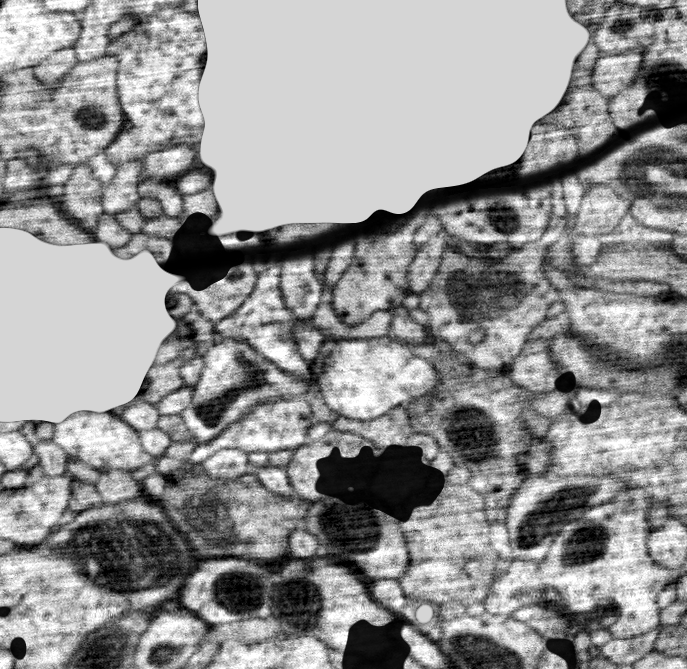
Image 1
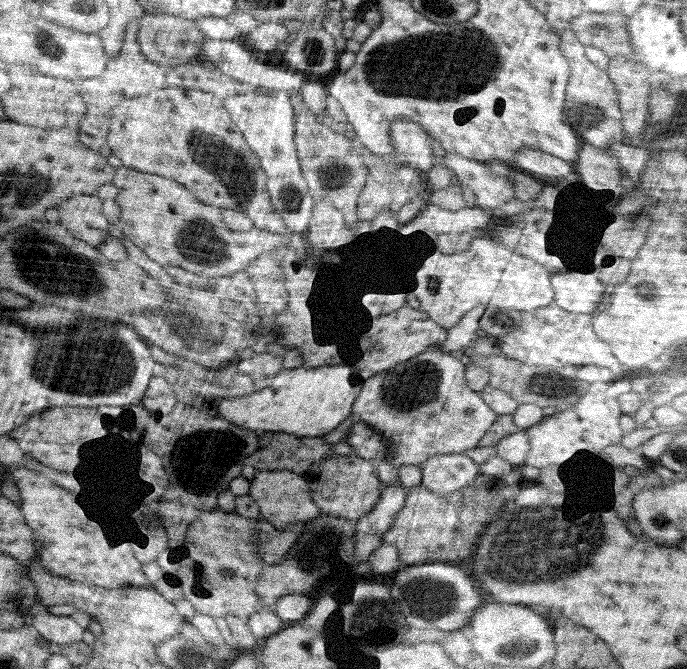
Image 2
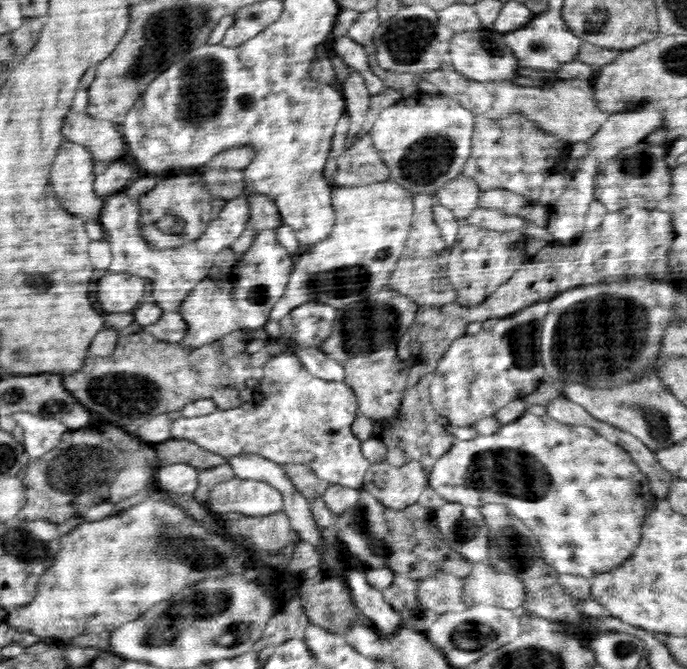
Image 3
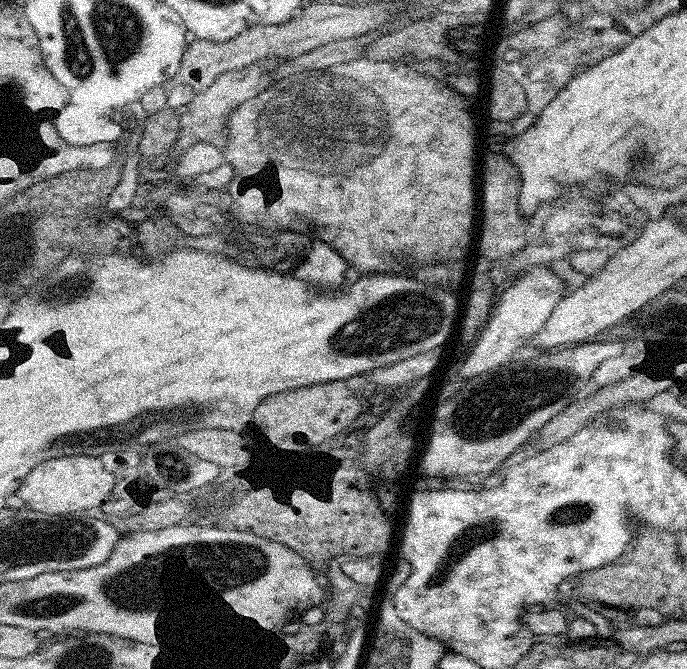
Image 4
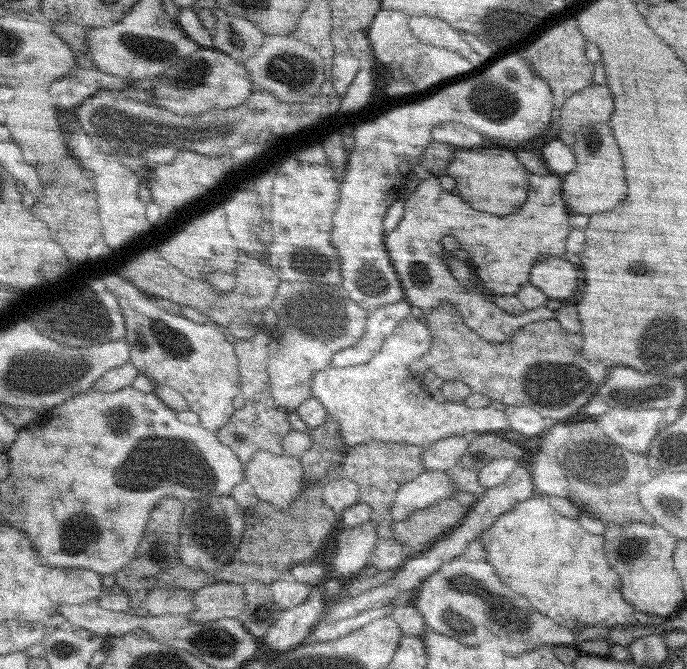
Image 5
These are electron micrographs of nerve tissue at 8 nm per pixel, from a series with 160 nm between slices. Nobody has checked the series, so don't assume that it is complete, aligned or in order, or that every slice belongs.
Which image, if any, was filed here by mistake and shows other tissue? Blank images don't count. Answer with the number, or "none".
4

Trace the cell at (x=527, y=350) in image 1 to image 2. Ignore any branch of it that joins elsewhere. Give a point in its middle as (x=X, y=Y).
(x=161, y=399)

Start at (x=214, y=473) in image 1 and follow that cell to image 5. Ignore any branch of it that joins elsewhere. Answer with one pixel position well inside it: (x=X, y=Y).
(x=432, y=486)

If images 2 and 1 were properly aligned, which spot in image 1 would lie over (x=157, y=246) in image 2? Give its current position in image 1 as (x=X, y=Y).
(x=528, y=217)

